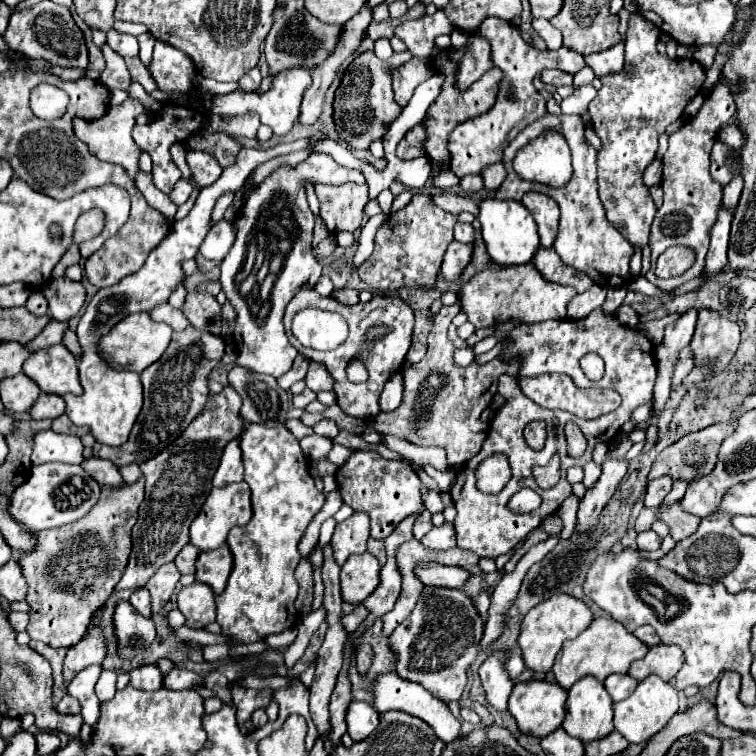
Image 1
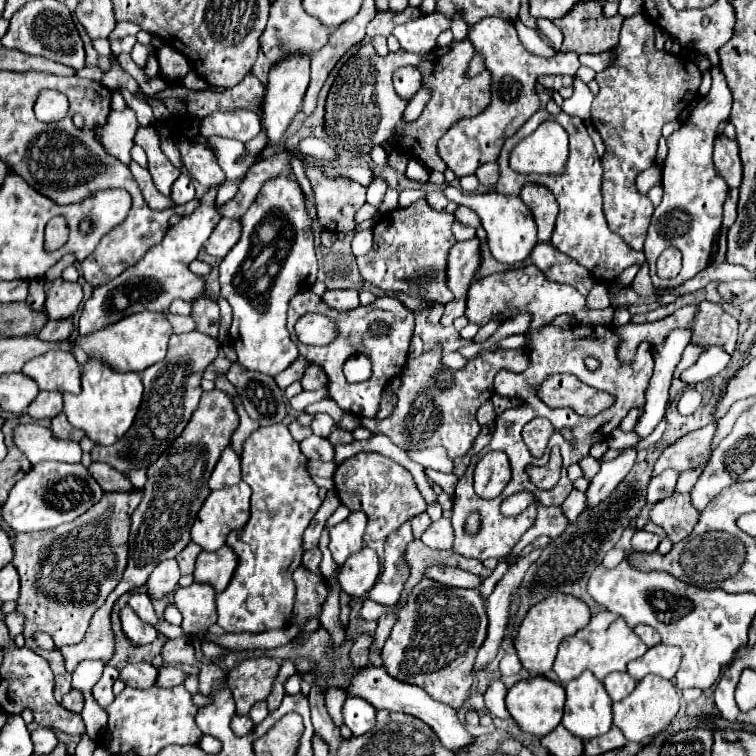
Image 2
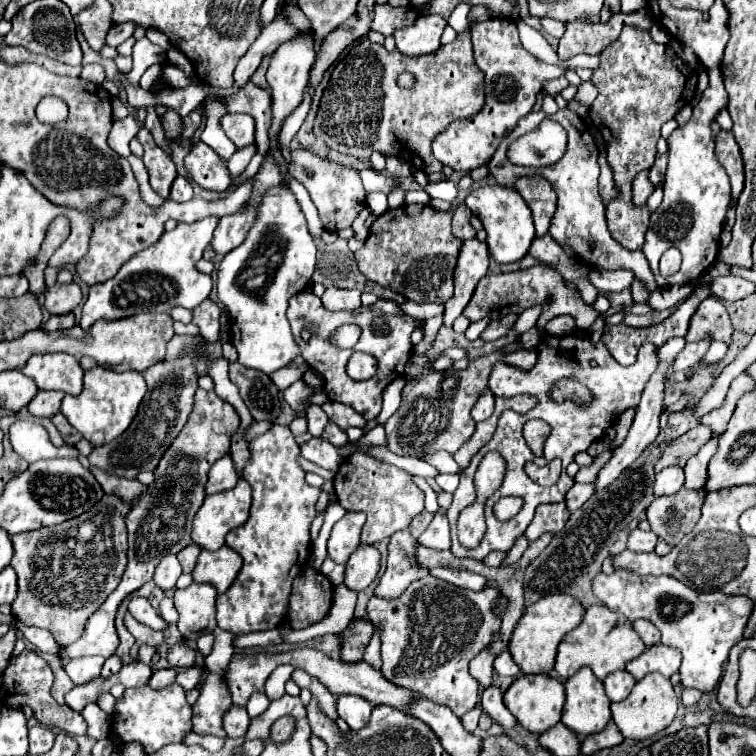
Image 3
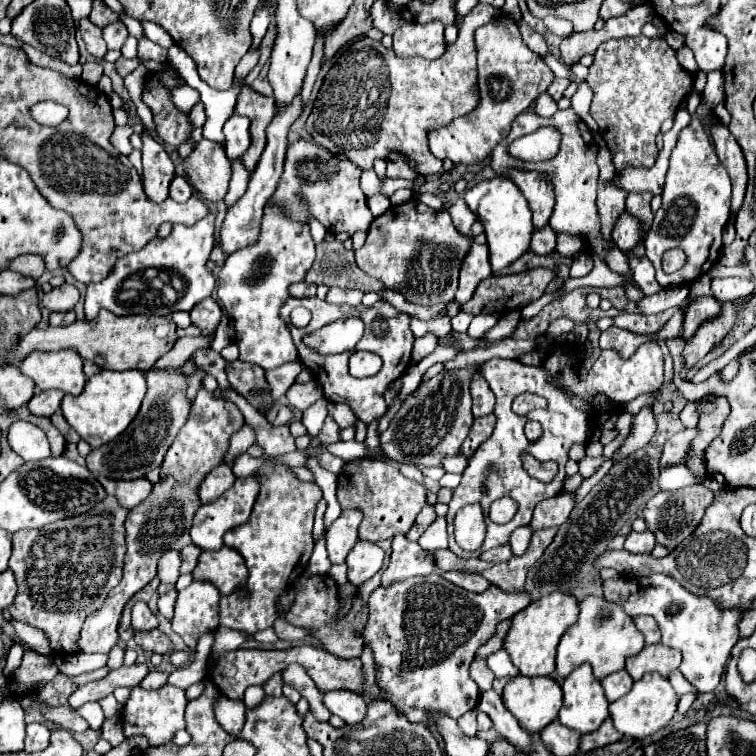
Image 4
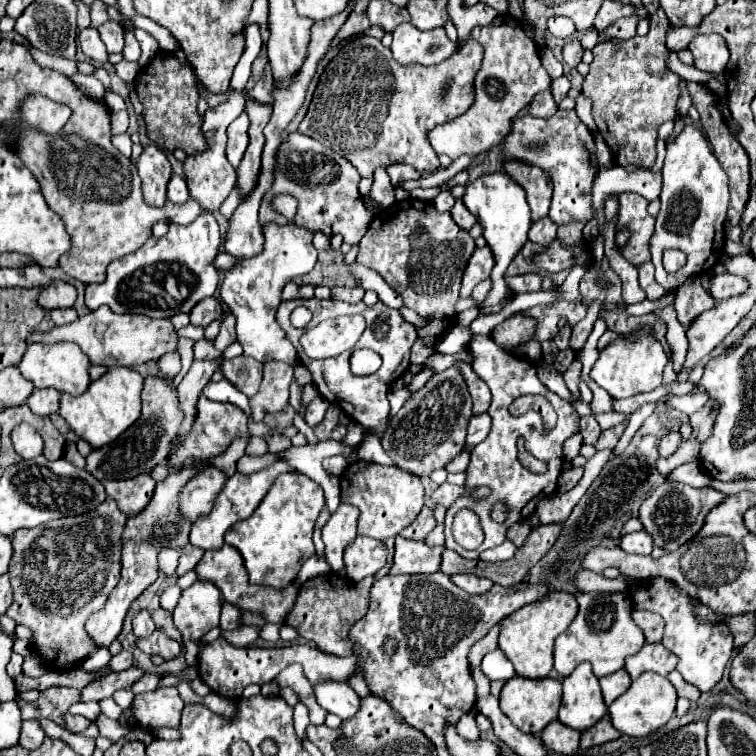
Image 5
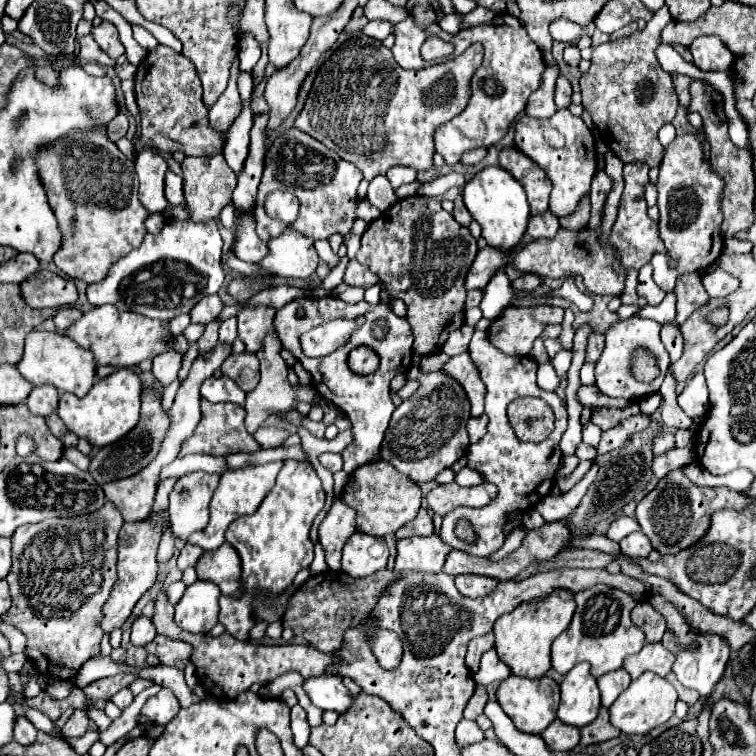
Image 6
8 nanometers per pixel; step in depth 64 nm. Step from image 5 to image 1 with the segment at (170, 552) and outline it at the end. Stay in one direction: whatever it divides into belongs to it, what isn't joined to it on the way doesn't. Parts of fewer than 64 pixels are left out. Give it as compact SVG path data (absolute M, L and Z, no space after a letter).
M168 562L168 564L160 566L160 570L156 570L154 576L148 580L146 588L152 596L152 612L154 614L170 600L170 596L176 590L178 580L180 580L180 572L178 572L174 562Z

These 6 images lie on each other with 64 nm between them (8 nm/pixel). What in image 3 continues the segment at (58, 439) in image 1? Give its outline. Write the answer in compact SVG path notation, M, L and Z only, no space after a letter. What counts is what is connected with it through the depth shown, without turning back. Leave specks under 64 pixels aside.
M18 420L10 426L10 444L26 462L78 456L78 450L74 446L64 444L62 448L56 448L48 440L48 432L44 430L44 426L30 420Z

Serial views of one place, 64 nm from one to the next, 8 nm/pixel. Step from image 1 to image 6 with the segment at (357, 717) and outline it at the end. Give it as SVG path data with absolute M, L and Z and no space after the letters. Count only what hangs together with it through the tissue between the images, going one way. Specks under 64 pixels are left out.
M312 676L304 680L304 690L310 696L312 704L322 710L336 710L338 714L346 712L352 704L352 696L342 684L342 678L338 676Z

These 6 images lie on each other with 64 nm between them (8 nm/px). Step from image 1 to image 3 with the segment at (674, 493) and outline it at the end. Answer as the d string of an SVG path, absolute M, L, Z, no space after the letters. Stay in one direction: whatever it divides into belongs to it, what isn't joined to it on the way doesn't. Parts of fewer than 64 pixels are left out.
M720 436L713 437L704 448L700 448L700 452L696 456L692 456L692 460L688 460L688 464L684 466L684 474L686 474L686 488L700 488L706 484L706 466L708 460L712 458L712 454L716 452L716 440Z

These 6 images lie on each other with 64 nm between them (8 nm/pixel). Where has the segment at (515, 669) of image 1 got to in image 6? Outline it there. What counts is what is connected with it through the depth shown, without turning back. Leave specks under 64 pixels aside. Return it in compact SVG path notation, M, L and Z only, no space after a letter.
M490 648L488 652L482 654L480 670L474 674L474 680L478 686L490 686L492 682L500 682L510 676L508 666L496 656L496 650Z

